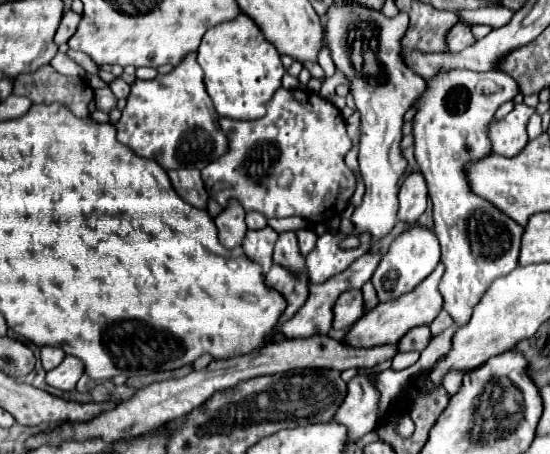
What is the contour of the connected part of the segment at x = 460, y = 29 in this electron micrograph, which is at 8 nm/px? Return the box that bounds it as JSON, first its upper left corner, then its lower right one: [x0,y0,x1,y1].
[447,23,475,53]

